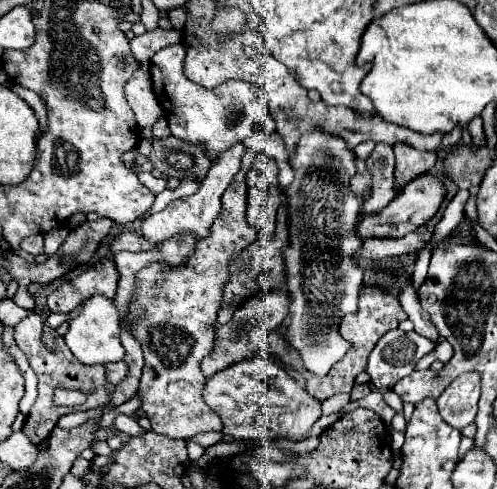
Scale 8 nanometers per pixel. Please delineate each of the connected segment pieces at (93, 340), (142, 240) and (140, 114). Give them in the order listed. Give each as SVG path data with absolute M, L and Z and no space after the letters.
M93 296L91 300L85 302L83 310L69 322L69 332L63 336L63 340L65 340L67 348L73 352L73 356L87 366L119 362L125 356L125 350L119 342L117 308L105 296Z
M131 230L121 232L121 234L109 244L109 250L111 250L111 252L123 252L123 250L143 252L143 250L155 250L155 248L159 248L159 246L153 244L153 242L149 242L145 236L131 232Z
M139 64L139 70L125 84L125 94L129 106L135 112L139 128L153 128L155 122L163 116L163 108L161 102L157 102L157 96L153 94L151 82L147 78L147 64Z

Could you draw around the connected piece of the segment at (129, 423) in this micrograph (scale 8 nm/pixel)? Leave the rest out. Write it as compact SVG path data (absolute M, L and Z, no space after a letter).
M117 414L115 420L113 420L113 424L115 424L121 432L125 432L125 434L129 434L129 436L137 436L137 434L143 434L143 432L145 432L131 416L125 416L125 414Z

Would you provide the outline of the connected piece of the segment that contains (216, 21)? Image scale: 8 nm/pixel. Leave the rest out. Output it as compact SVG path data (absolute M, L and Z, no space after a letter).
M219 8L219 12L213 18L213 30L217 34L239 32L243 24L245 24L245 14L239 8Z

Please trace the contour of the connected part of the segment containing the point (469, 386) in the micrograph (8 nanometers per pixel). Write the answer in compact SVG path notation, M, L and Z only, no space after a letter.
M463 374L455 378L445 392L437 398L439 412L443 420L457 430L463 430L475 420L477 400L479 400L479 378L477 374Z

